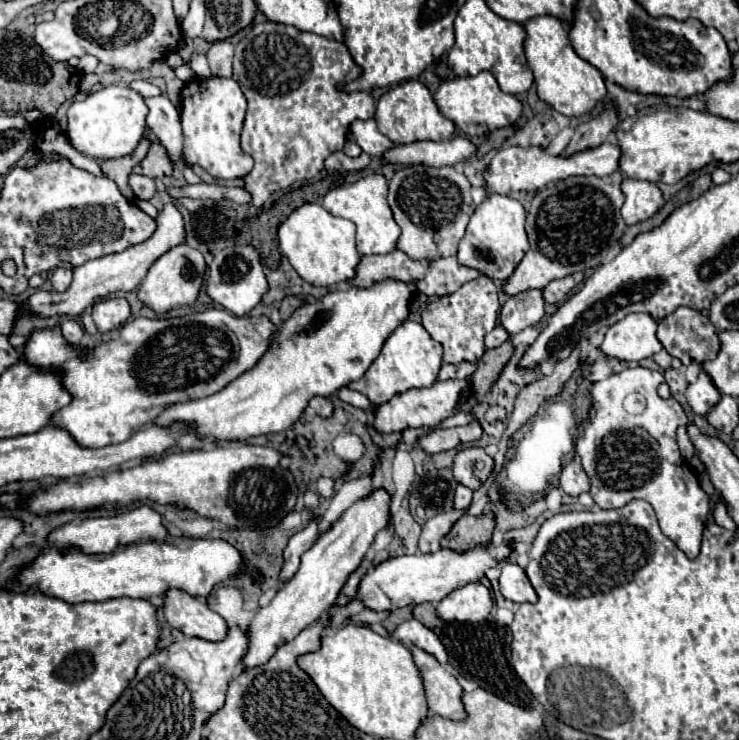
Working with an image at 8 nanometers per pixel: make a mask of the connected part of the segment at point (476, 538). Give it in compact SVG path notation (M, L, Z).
M482 513L478 517L474 515L462 515L452 531L444 537L442 547L450 547L454 551L466 551L474 545L486 545L492 539L492 531L496 525L494 513Z

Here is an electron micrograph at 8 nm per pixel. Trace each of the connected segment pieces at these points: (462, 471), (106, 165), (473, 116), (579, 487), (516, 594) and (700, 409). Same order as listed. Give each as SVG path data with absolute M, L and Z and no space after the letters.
M470 447L456 453L452 471L454 471L454 479L460 485L476 491L490 477L492 467L494 467L494 461L484 449Z
M142 139L142 143L134 149L132 155L126 155L126 157L120 157L120 159L102 159L102 161L98 161L100 167L102 167L104 177L112 179L118 185L120 193L126 199L130 199L130 201L134 199L134 193L132 193L132 189L128 185L128 175L146 157L148 147L150 147L150 141L148 139Z
M480 71L478 75L466 77L466 79L456 77L452 81L442 81L438 91L434 93L434 103L438 111L444 117L452 119L460 129L464 129L464 125L468 123L476 123L486 127L488 131L494 131L494 129L516 123L522 115L522 103L514 95L504 93L490 71Z
M574 457L570 463L564 465L562 475L560 475L560 487L572 497L578 497L582 491L590 489L590 479L586 471L582 471L578 457Z
M516 563L502 565L502 573L500 573L498 583L500 583L500 593L514 603L524 603L524 601L536 603L538 601L538 595L532 589L524 569L518 567Z
M700 371L696 383L688 385L686 399L688 399L688 405L692 407L692 411L696 415L704 417L718 403L720 391L718 391L718 387L714 387L710 375L706 375L704 371Z

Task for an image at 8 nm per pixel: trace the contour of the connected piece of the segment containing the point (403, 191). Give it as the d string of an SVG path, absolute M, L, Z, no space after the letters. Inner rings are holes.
M424 165L404 167L394 173L388 191L388 205L402 229L398 249L418 261L454 255L458 239L462 239L468 219L476 209L464 173L454 167L434 169Z

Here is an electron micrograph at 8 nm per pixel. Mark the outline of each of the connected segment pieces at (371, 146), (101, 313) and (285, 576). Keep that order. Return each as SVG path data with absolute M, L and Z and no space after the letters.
M356 119L356 121L350 125L348 137L350 137L352 141L356 141L356 143L362 147L362 151L368 153L370 157L382 155L382 151L386 151L386 147L392 147L392 141L378 131L374 119L366 119L366 121Z
M124 297L114 299L100 299L94 303L92 319L100 333L108 333L116 327L120 327L130 317L130 305Z
M316 519L312 523L308 523L306 529L294 533L284 549L284 565L282 565L282 571L280 571L280 581L288 581L294 577L294 573L298 571L298 565L300 565L300 557L304 551L308 551L314 543L314 535L316 535Z

